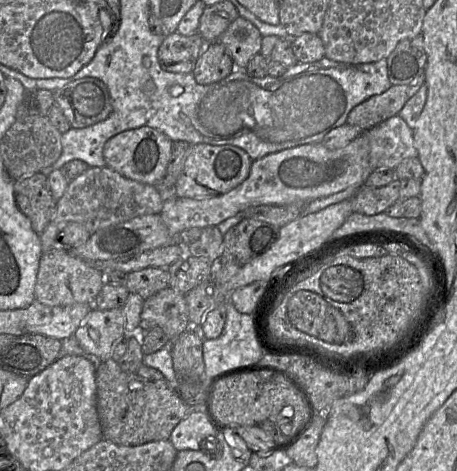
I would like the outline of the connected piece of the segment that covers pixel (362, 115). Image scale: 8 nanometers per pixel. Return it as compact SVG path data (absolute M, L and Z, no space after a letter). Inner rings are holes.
M420 74L406 85L392 85L379 95L374 95L356 105L348 114L346 124L369 130L392 116L396 116L405 103L425 83Z

